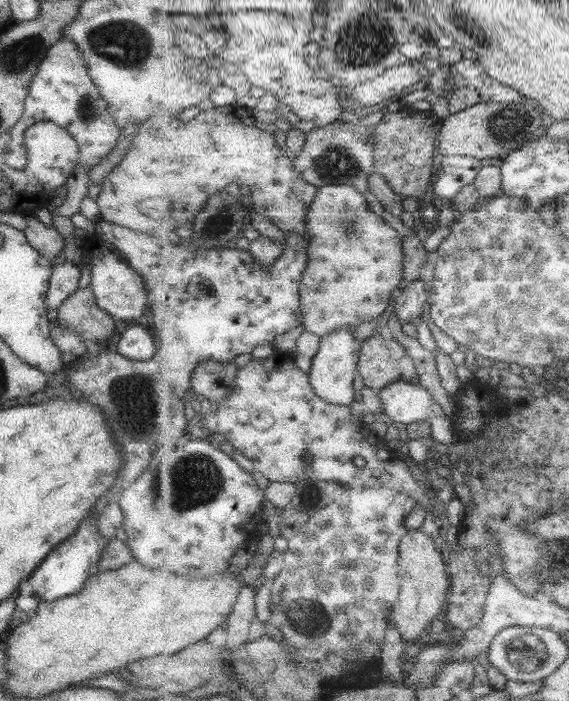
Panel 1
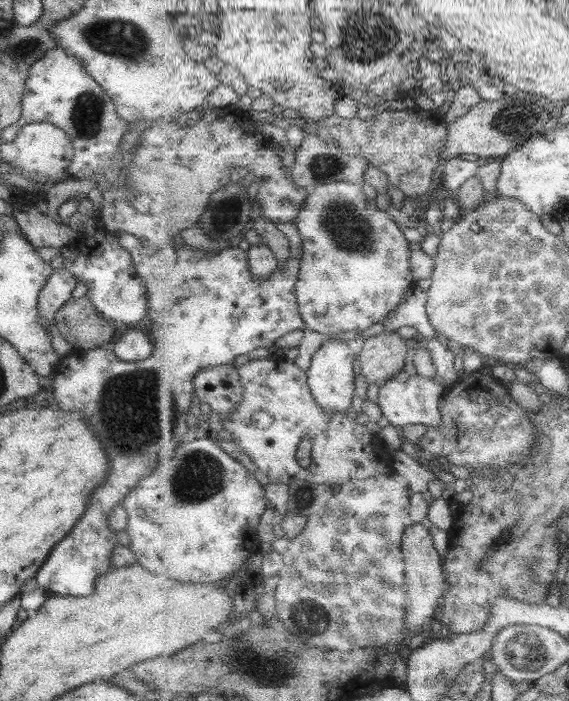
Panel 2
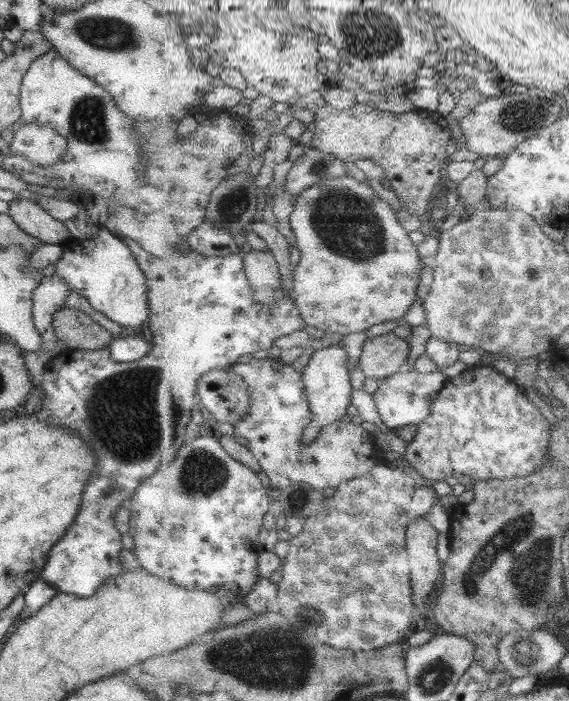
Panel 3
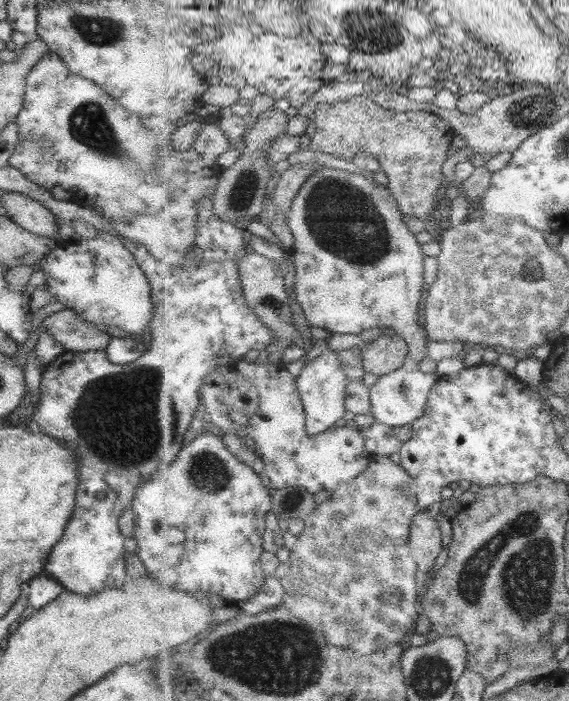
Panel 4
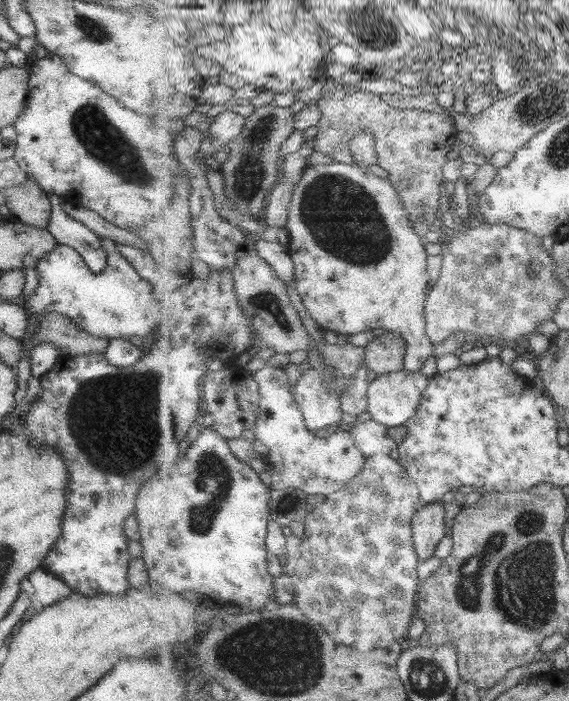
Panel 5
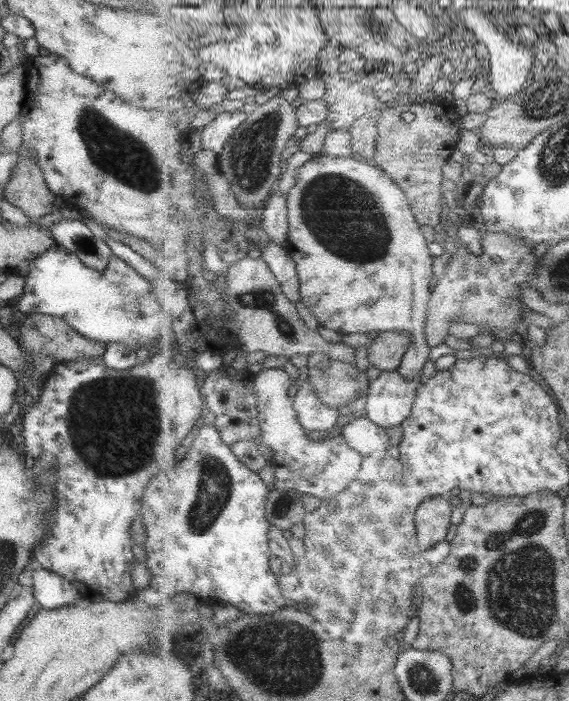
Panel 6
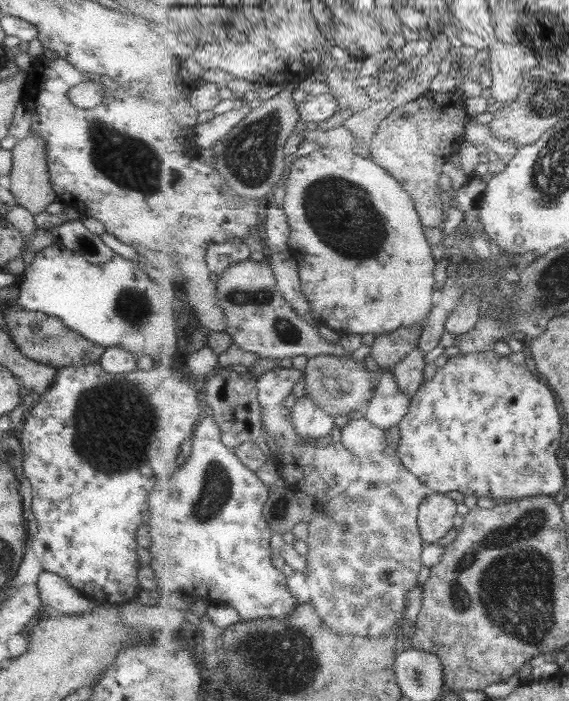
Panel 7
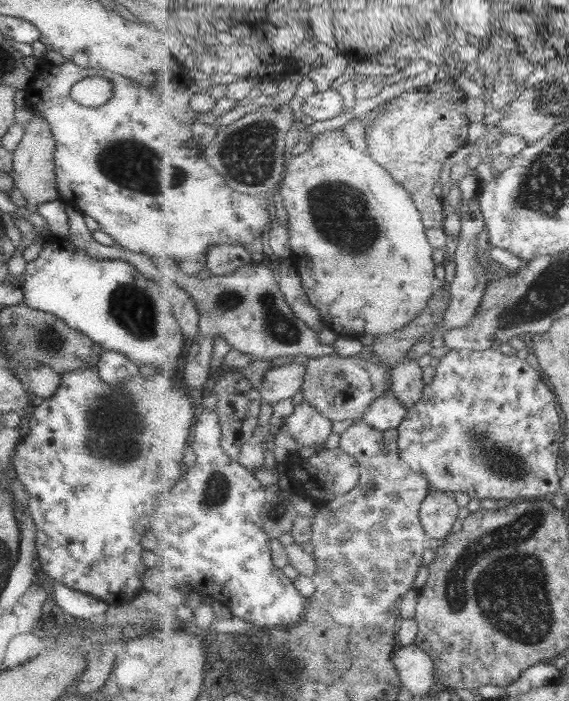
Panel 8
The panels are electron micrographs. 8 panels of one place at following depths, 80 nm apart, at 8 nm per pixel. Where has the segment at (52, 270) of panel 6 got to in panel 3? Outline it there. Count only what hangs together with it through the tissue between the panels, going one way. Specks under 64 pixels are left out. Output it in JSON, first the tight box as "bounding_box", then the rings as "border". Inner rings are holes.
{"bounding_box":[54,228,149,332],"border":[[[103,228],[90,240],[70,238],[61,245],[61,254],[54,265],[54,274],[66,286],[67,294],[81,294],[95,312],[111,322],[143,332],[149,314],[146,278],[121,239]]]}

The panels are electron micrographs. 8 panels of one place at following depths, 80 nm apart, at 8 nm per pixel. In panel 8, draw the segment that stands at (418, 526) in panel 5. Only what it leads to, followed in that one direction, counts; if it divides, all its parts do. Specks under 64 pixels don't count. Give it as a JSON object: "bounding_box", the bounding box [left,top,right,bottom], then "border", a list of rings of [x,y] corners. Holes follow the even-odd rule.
{"bounding_box":[420,488,459,539],"border":[[[431,488],[426,501],[423,502],[420,518],[426,533],[431,538],[445,539],[456,523],[459,506],[457,500],[441,490]]]}

